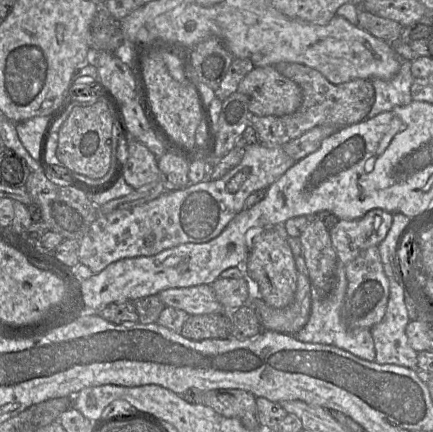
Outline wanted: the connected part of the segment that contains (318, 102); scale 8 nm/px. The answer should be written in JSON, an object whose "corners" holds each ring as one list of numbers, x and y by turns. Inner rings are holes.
{"corners":[[280,62,274,67,301,88,302,103,294,113,284,116,258,116,250,112,249,124,257,130,261,144,282,146,317,126,344,127,368,118,375,100,375,90,371,80,354,79,342,84,333,84,319,71,303,64]]}

